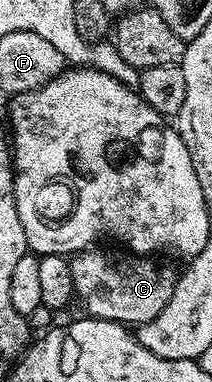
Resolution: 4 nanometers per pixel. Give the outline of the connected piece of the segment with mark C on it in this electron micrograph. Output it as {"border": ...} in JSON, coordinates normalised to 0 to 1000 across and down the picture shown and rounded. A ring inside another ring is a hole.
{"border":[[[481,649],[401,652],[330,675],[354,775],[368,796],[382,793],[410,806],[396,809],[406,827],[542,840],[557,851],[604,856],[651,856],[703,846],[703,835],[741,835],[741,825],[759,825],[778,793],[797,793],[797,783],[816,783],[816,762],[835,733],[830,707],[807,707],[788,694],[745,694],[731,686],[745,681],[698,678],[675,668],[623,670],[613,675],[623,683],[561,683],[542,694],[538,678],[514,665],[481,662],[467,652]]]}

